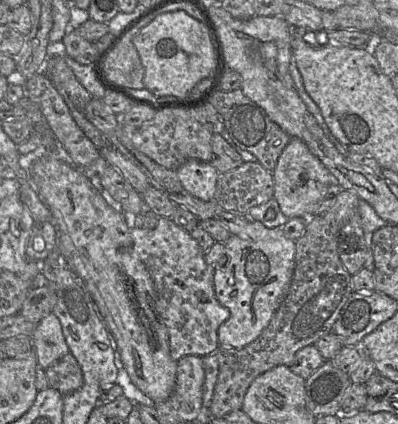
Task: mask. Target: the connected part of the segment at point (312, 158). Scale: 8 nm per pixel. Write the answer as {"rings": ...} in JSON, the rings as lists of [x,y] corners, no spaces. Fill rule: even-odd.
{"rings":[[[291,138],[273,171],[274,198],[289,219],[316,215],[318,205],[331,185],[331,173],[299,138]]]}

